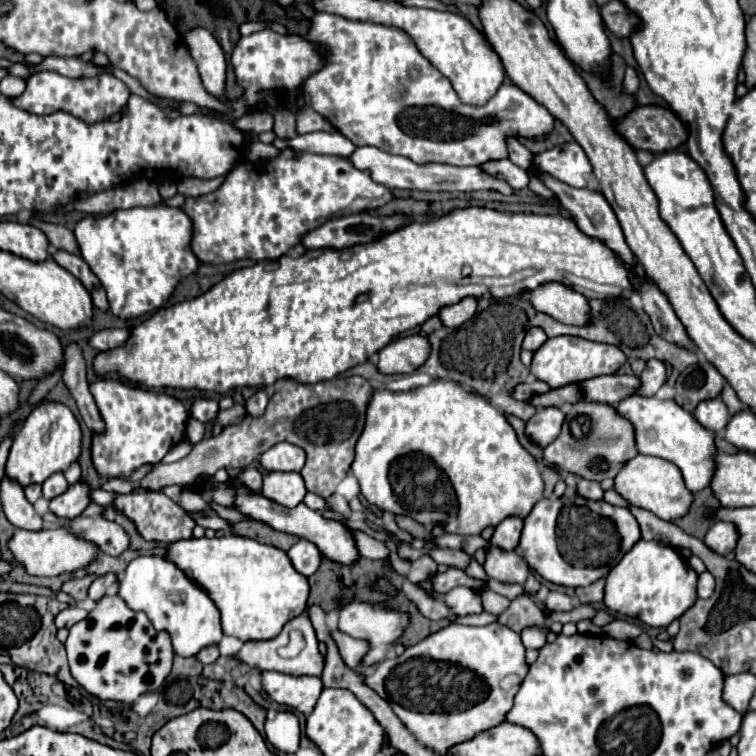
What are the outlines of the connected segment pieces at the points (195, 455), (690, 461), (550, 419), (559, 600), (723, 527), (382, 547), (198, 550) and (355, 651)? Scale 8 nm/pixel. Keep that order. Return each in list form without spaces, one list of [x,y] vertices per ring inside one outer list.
[[[360,376],[352,378],[332,378],[318,384],[298,384],[290,378],[278,380],[272,386],[272,396],[264,416],[252,418],[246,416],[242,424],[228,426],[216,436],[208,436],[194,446],[190,456],[178,460],[174,464],[156,464],[144,478],[140,480],[124,480],[124,478],[110,478],[100,488],[114,492],[114,494],[128,494],[136,488],[146,490],[162,490],[166,486],[192,486],[200,474],[216,474],[220,468],[246,468],[262,452],[276,446],[278,442],[290,442],[300,446],[306,452],[306,466],[304,466],[304,480],[306,488],[312,494],[320,494],[328,498],[336,492],[336,486],[348,474],[354,462],[354,446],[364,430],[364,418],[368,410],[368,402],[372,400],[374,388],[368,380]]]
[[[632,394],[616,404],[616,414],[632,422],[638,452],[648,454],[648,456],[658,456],[676,464],[690,492],[700,492],[702,488],[710,484],[714,476],[714,468],[716,468],[714,434],[708,432],[692,414],[680,408],[674,400],[660,400],[656,396],[644,398],[644,396]]]
[[[540,408],[528,422],[526,422],[526,436],[546,448],[550,442],[556,440],[560,434],[560,426],[564,422],[564,414],[558,408]]]
[[[550,592],[546,598],[546,608],[554,610],[554,612],[568,612],[572,610],[572,598],[564,592]]]
[[[714,522],[704,536],[704,544],[720,556],[732,556],[734,546],[736,546],[736,538],[738,538],[738,534],[736,534],[734,524]]]
[[[352,532],[352,534],[356,538],[356,546],[358,546],[360,556],[370,558],[370,560],[388,560],[390,558],[390,548],[384,542],[374,540],[364,532]]]
[[[214,536],[214,538],[188,538],[188,540],[178,540],[172,542],[168,546],[168,554],[166,558],[170,562],[174,562],[188,578],[192,578],[198,586],[202,586],[208,596],[214,600],[216,608],[222,614],[222,632],[226,636],[234,636],[240,638],[242,642],[246,640],[268,640],[280,634],[282,626],[292,620],[294,616],[302,614],[306,610],[306,602],[308,602],[308,580],[298,574],[290,562],[290,558],[286,556],[286,552],[274,548],[274,546],[266,546],[260,544],[252,538],[244,538],[244,536]]]
[[[332,630],[330,636],[332,636],[332,640],[336,642],[338,652],[340,652],[344,664],[346,664],[348,668],[352,668],[352,670],[358,670],[362,656],[368,652],[368,644],[366,644],[364,640],[350,638],[348,634],[342,634],[340,630]]]

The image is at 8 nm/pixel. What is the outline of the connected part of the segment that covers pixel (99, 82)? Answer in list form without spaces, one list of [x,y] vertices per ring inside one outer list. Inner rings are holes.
[[[36,72],[26,80],[26,92],[14,98],[14,104],[34,114],[52,114],[56,110],[66,110],[72,116],[92,124],[92,122],[108,120],[112,114],[120,112],[122,106],[126,104],[126,96],[128,96],[126,90],[128,88],[126,84],[122,84],[122,80],[108,74],[98,74],[96,78],[72,80],[56,72]]]

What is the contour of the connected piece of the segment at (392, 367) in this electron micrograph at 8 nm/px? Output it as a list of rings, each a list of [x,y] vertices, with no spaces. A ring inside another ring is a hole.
[[[412,334],[396,338],[378,352],[376,368],[382,374],[408,374],[424,364],[428,358],[430,344],[426,336]]]

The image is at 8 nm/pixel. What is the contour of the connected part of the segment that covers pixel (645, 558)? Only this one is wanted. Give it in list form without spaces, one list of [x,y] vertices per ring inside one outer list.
[[[640,540],[606,576],[604,604],[618,614],[638,618],[640,622],[660,628],[680,618],[698,598],[696,572],[686,564],[680,552],[662,542]]]

